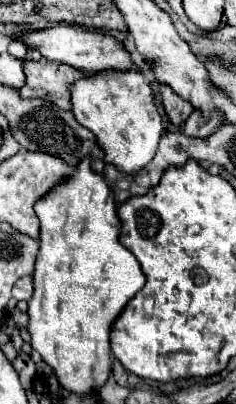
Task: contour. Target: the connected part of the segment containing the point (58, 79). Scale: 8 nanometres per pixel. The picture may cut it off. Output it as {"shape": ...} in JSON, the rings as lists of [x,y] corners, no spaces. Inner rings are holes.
{"shape":[[[41,58],[39,62],[31,60],[25,64],[25,76],[27,82],[21,88],[23,98],[47,98],[59,108],[71,110],[69,86],[79,80],[83,72],[67,64],[57,64]]]}

